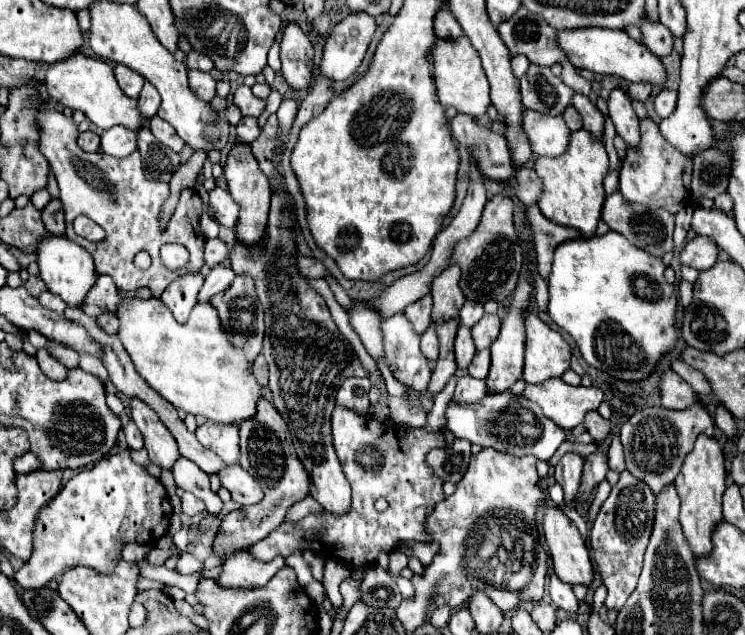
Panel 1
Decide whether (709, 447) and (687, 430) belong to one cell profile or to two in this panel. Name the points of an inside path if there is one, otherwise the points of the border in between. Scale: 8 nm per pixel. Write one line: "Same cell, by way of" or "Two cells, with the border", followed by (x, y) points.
Two cells, with the border (674, 484), (676, 477), (680, 474), (685, 458), (694, 448), (696, 439), (703, 434), (708, 437), (713, 436)

